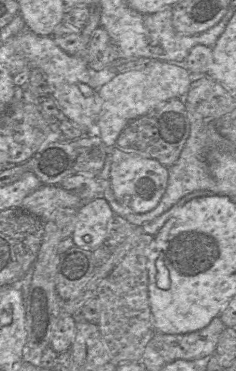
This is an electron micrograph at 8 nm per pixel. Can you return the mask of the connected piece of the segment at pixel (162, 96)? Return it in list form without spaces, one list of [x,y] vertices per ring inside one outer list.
[[[152,60],[140,69],[117,73],[100,88],[102,108],[97,126],[99,137],[105,146],[115,146],[120,133],[131,121],[152,112],[168,100],[183,98],[193,77],[187,69],[162,60]]]

